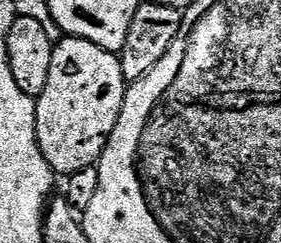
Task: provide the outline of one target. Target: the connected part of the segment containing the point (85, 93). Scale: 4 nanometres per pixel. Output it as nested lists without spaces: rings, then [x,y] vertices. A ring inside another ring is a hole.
[[[62,38],[53,48],[51,73],[47,73],[47,85],[37,101],[37,140],[43,157],[58,176],[68,177],[77,171],[94,166],[105,151],[107,141],[119,121],[127,90],[127,80],[121,68],[120,58],[114,52],[103,49],[86,39]]]

